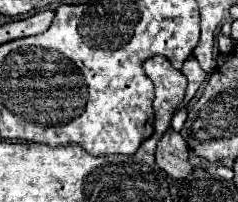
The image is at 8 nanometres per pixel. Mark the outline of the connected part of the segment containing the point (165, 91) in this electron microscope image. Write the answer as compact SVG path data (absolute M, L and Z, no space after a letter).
M161 55L147 59L143 63L143 69L145 69L145 75L155 85L155 101L153 101L155 133L165 133L171 125L175 109L185 97L187 79L183 77L181 71L173 69L171 63Z

